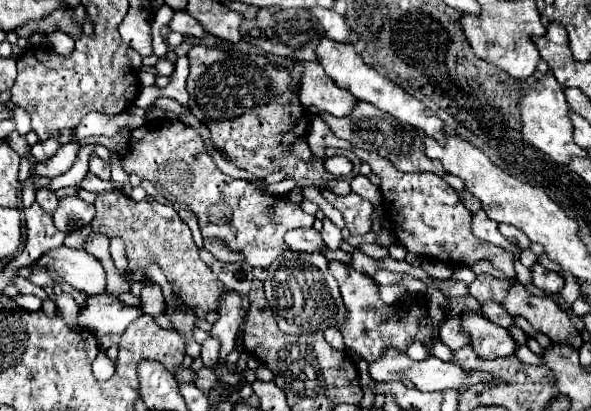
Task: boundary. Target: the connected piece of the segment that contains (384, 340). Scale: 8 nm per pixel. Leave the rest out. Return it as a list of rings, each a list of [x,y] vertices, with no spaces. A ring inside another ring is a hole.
[[[331,261],[329,271],[337,279],[339,291],[343,297],[343,305],[349,311],[349,319],[345,319],[345,327],[339,327],[347,349],[355,351],[365,361],[373,361],[373,359],[381,359],[381,355],[387,351],[387,347],[407,351],[407,345],[411,341],[421,341],[427,347],[431,347],[433,325],[431,325],[429,307],[427,307],[425,297],[421,301],[413,301],[409,297],[405,301],[387,305],[379,297],[379,285],[369,275],[363,275],[363,273],[355,271],[353,267],[343,265],[341,261]]]

